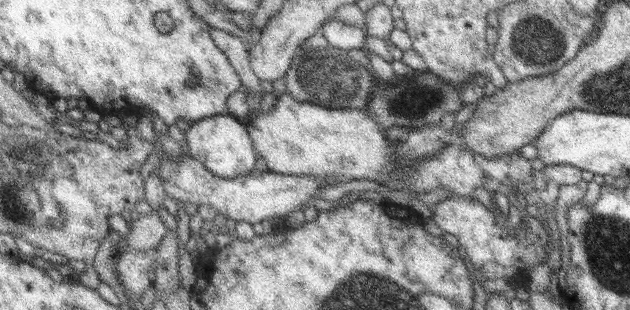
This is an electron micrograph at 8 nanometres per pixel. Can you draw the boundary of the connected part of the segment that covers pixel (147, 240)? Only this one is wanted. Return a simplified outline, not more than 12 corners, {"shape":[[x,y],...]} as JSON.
{"shape":[[158,212],[141,214],[126,237],[127,249],[158,249],[169,228]]}

